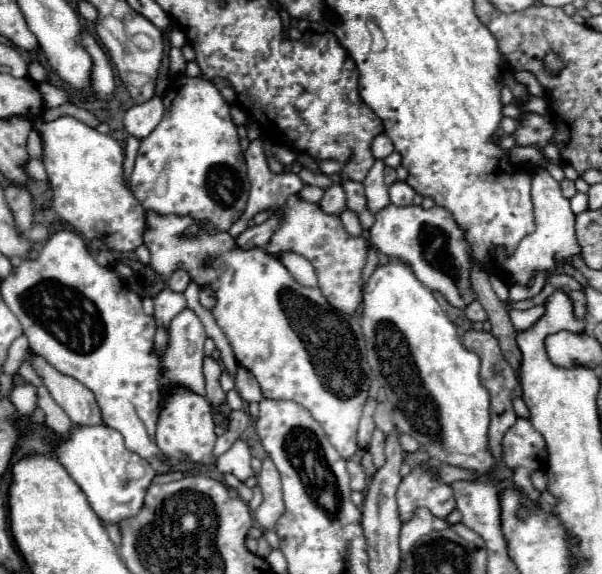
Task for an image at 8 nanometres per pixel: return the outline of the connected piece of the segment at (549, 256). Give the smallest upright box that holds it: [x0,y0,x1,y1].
[498,167,580,285]

